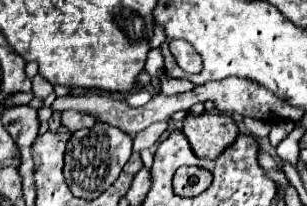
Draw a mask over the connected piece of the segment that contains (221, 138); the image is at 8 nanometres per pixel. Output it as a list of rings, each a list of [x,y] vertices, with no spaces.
[[[187,112],[183,120],[183,134],[197,156],[215,158],[237,138],[239,130],[231,118],[215,118],[209,112]]]

